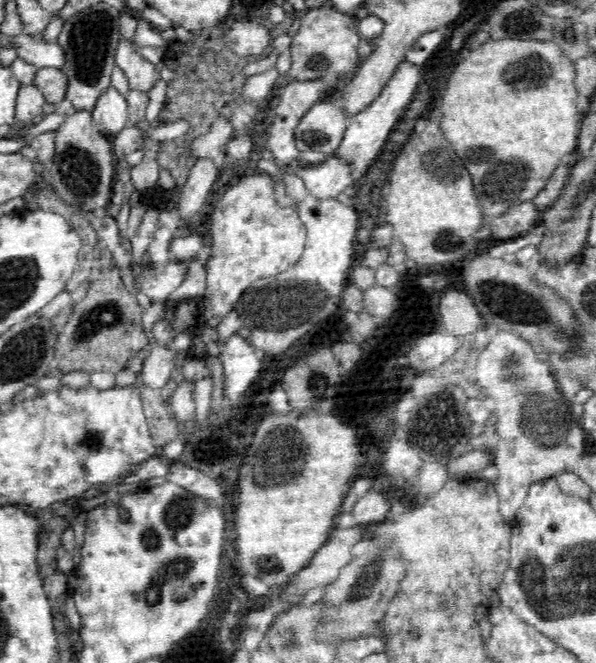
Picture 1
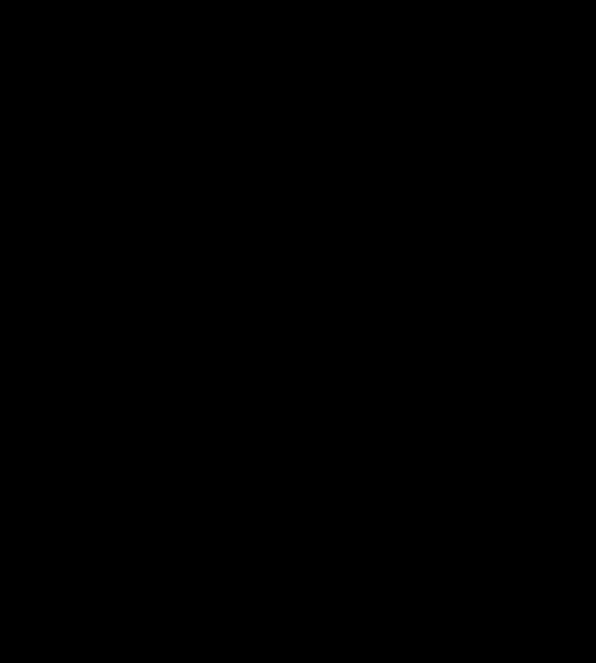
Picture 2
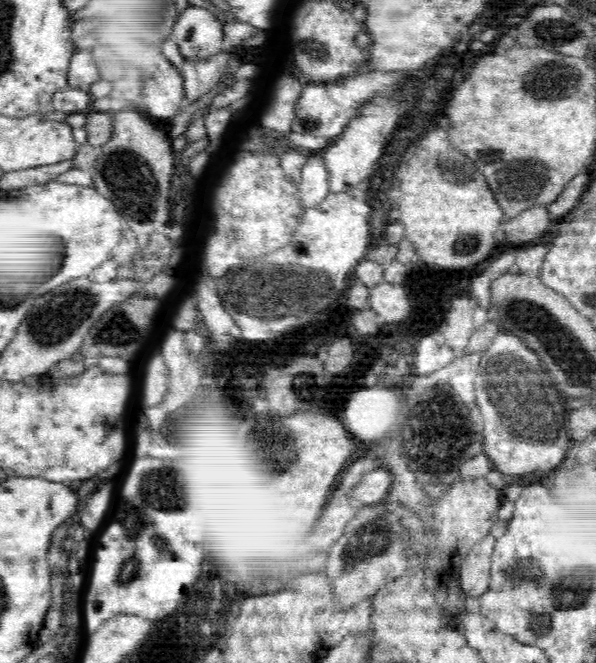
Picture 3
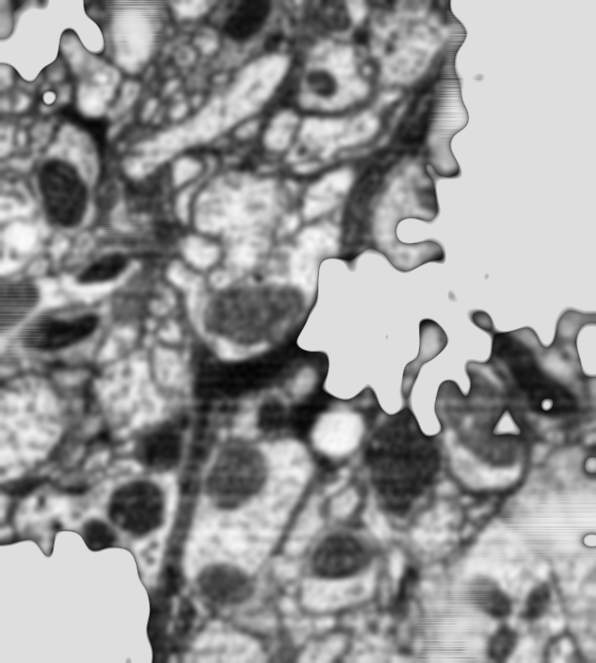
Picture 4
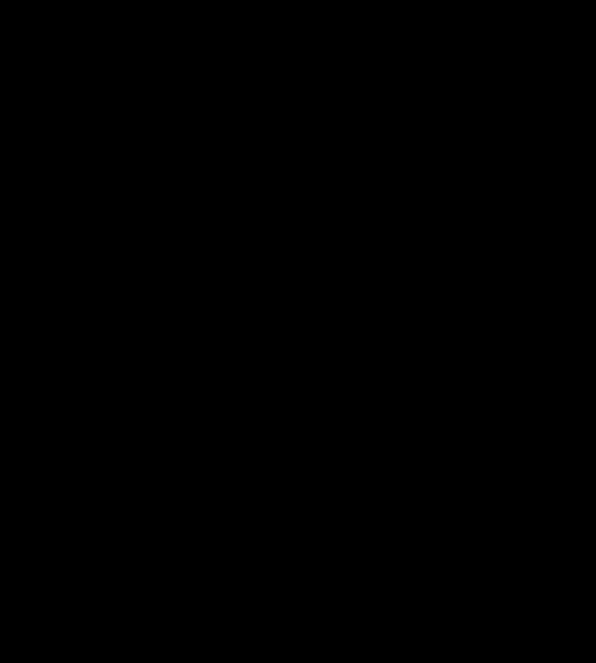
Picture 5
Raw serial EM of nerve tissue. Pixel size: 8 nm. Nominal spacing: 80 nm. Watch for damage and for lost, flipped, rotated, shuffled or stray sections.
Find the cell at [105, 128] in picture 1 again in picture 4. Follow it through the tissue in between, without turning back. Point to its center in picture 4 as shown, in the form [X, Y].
[98, 82]

